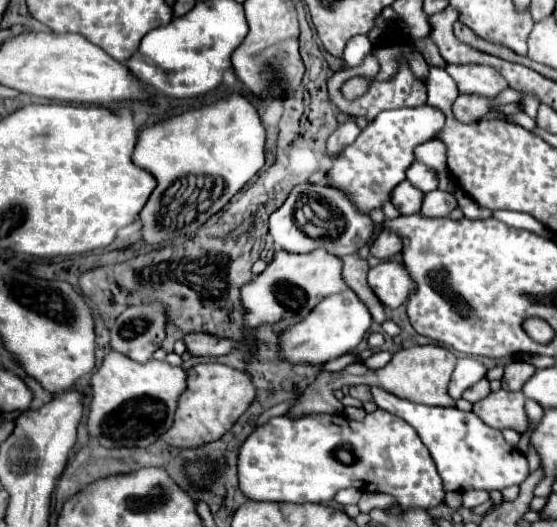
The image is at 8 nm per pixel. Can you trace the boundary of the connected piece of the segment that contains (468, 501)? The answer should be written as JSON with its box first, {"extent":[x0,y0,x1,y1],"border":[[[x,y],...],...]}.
{"extent":[462,490,488,508],"border":[[[472,490],[472,492],[464,492],[462,498],[464,498],[464,506],[466,508],[474,508],[474,506],[478,506],[478,504],[482,504],[482,502],[488,500],[488,492]]]}

